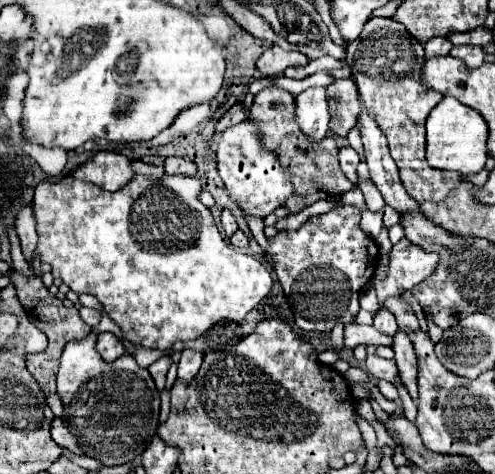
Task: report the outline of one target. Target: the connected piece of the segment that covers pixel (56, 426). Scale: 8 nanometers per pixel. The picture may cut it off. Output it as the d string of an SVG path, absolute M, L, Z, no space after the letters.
M58 417L52 419L52 423L50 423L50 435L52 435L52 439L54 439L58 445L68 447L68 449L70 449L72 453L76 453L76 455L82 455L82 451L80 451L76 439L68 433L68 429L66 429L64 423L62 423L62 419L58 419Z

